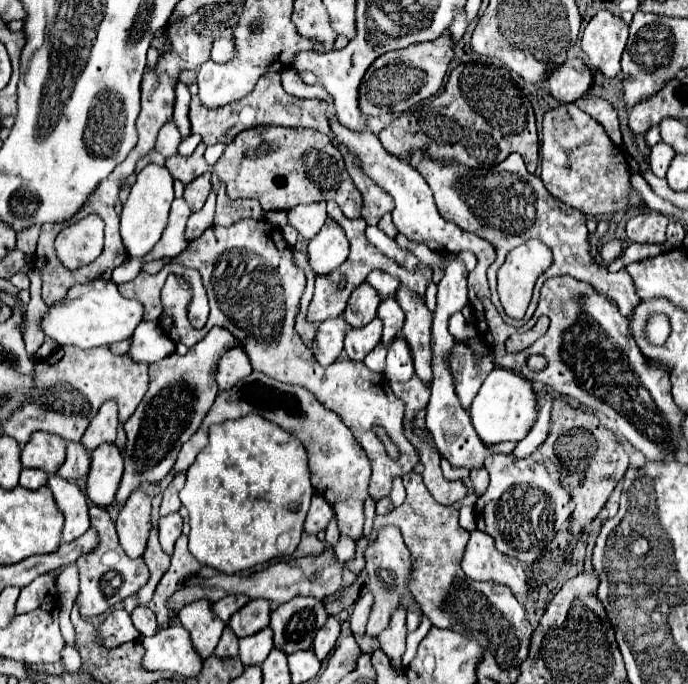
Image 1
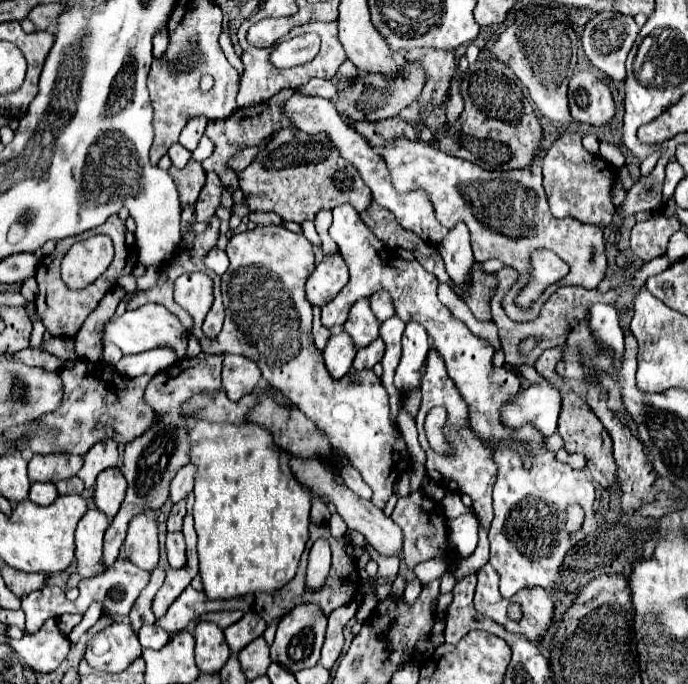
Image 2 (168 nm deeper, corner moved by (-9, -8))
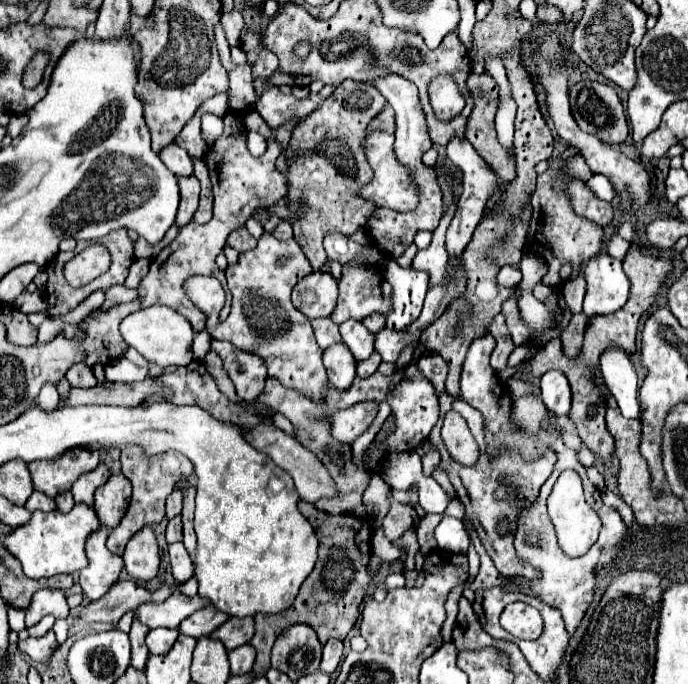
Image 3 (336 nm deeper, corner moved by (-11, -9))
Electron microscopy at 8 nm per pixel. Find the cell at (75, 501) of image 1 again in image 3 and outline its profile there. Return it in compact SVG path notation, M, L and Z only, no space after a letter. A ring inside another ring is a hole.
M100 526L100 530L96 530L96 534L90 534L86 542L88 566L80 570L80 586L90 600L102 598L110 590L110 586L118 580L120 570L124 566L122 558L114 556L106 548L106 538L108 528Z

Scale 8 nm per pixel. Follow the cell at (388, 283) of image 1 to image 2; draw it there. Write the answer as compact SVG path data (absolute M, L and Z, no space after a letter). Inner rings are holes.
M374 293L374 297L370 297L370 307L372 307L374 317L376 317L380 323L394 315L394 309L392 309L392 305L390 305L390 297L386 297L386 293Z

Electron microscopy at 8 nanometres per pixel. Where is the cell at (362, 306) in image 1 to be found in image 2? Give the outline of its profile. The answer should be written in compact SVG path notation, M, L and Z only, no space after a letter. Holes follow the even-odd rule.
M356 301L350 309L348 321L344 323L344 331L352 337L358 349L368 347L374 339L378 339L380 323L374 321L374 313L370 313L370 301Z

